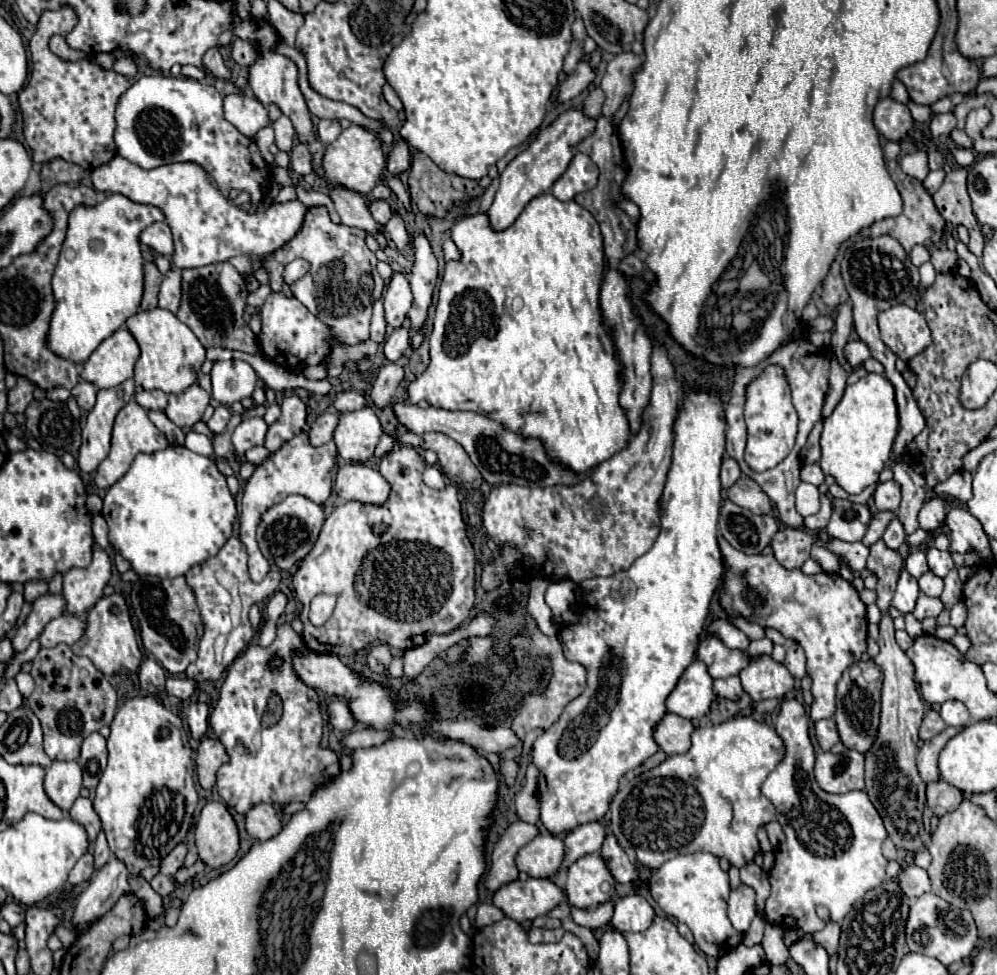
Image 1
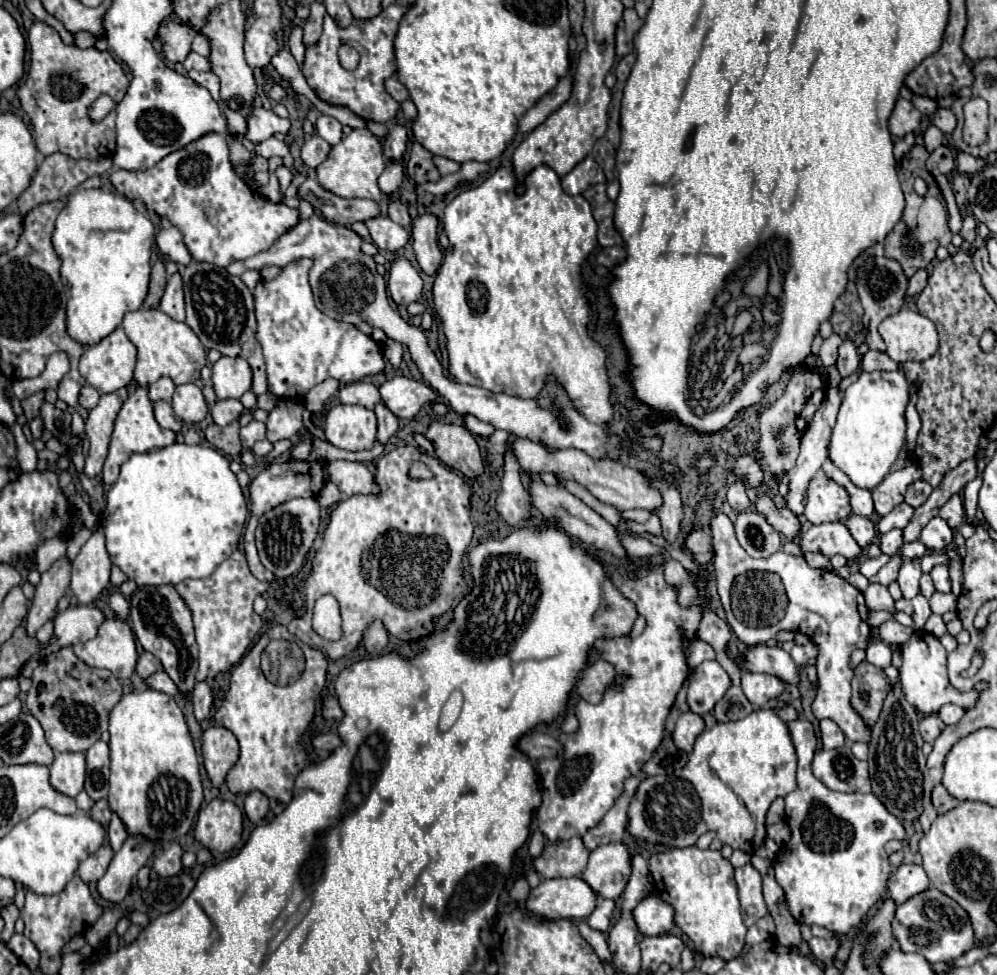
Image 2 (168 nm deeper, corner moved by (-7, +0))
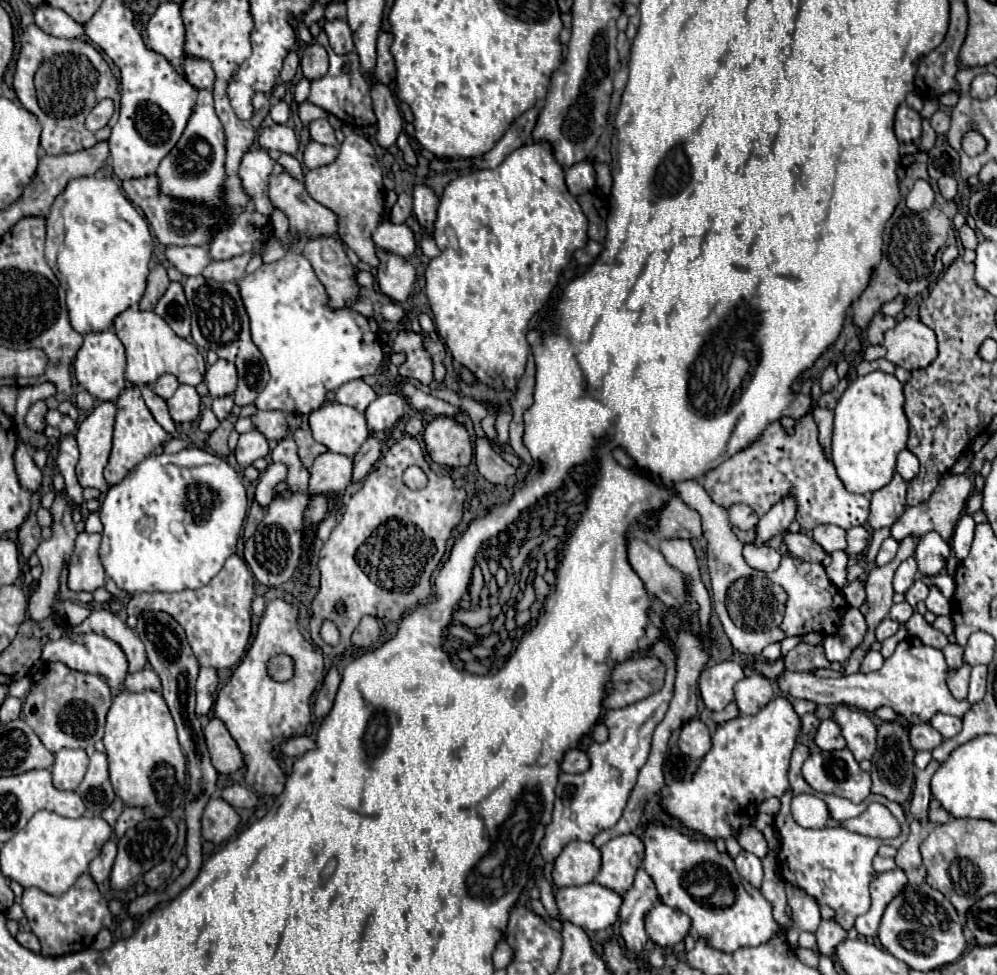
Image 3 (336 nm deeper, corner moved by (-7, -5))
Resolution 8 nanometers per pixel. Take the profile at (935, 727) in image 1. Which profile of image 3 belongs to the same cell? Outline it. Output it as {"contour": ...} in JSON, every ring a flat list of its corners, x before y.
{"contour":[[928,722,926,724,918,724,910,728,910,740,912,740,912,748,916,750,928,750,932,752,936,746,942,744,942,736,940,732,936,732]]}

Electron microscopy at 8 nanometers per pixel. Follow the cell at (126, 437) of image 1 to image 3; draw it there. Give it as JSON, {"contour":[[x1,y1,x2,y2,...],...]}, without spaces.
{"contour":[[128,386,116,398,114,404,116,404,116,424,114,424,112,454,110,454,110,462,108,462,106,470,104,470,104,478,108,480,110,486,118,484,136,464,140,464,140,460,144,460,146,456,150,456,150,452,154,448,162,446,168,440,168,432,148,412,138,386]]}

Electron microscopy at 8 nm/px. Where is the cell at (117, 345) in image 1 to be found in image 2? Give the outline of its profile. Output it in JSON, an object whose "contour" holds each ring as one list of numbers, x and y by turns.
{"contour":[[114,329,98,345,92,345,80,357,80,375,98,391,112,393,132,381,136,367,136,347,124,329]]}

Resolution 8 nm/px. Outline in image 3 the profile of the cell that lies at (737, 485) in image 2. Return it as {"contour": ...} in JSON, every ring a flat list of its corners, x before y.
{"contour":[[734,504,728,510,728,516,730,516,730,524,740,530,752,530,758,522,758,514,752,508,748,508,746,504]]}

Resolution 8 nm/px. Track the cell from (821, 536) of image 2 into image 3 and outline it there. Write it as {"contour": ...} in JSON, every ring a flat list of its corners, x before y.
{"contour":[[822,524,812,532,812,538,830,554,834,550,846,548,846,532,834,524]]}

